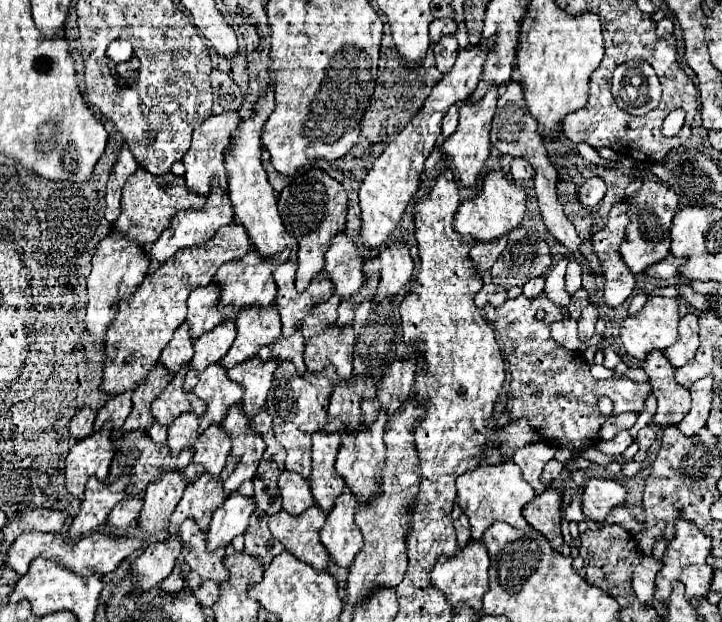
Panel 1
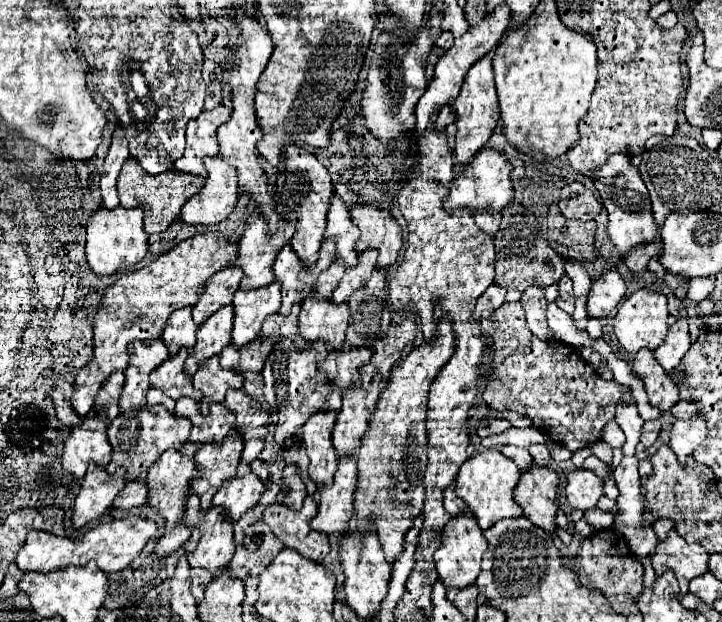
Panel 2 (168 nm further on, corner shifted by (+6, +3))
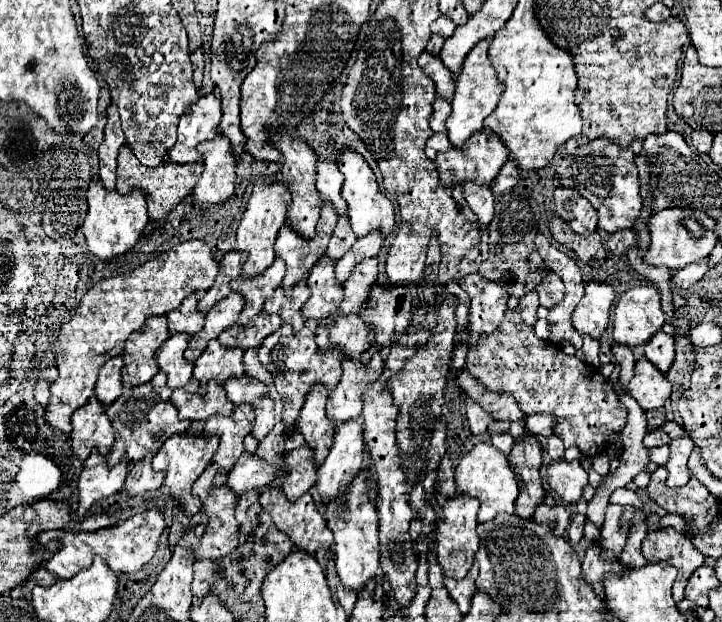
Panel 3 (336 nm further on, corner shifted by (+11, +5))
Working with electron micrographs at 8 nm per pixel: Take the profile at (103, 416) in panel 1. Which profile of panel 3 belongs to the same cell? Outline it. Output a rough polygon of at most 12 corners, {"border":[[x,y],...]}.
{"border":[[122,356],[100,368],[94,392],[104,406],[122,392]]}

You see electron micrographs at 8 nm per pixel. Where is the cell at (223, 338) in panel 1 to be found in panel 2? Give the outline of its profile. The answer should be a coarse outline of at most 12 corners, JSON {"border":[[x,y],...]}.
{"border":[[223,306],[197,330],[185,360],[193,376],[203,360],[231,344],[233,306]]}

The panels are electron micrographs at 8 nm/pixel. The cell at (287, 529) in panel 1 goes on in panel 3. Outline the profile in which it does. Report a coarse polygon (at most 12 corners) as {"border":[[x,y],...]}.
{"border":[[282,488],[260,506],[300,550],[330,550],[334,536],[310,494],[288,502]]}

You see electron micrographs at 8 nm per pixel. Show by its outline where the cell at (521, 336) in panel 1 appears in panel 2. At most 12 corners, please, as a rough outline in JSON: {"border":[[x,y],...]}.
{"border":[[519,302],[481,320],[483,400],[575,452],[601,440],[629,386],[575,346],[539,340]]}

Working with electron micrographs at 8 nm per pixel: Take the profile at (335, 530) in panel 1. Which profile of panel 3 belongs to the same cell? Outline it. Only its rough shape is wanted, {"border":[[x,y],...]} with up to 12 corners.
{"border":[[358,420],[336,428],[332,452],[318,468],[324,502],[342,496],[362,470]]}

